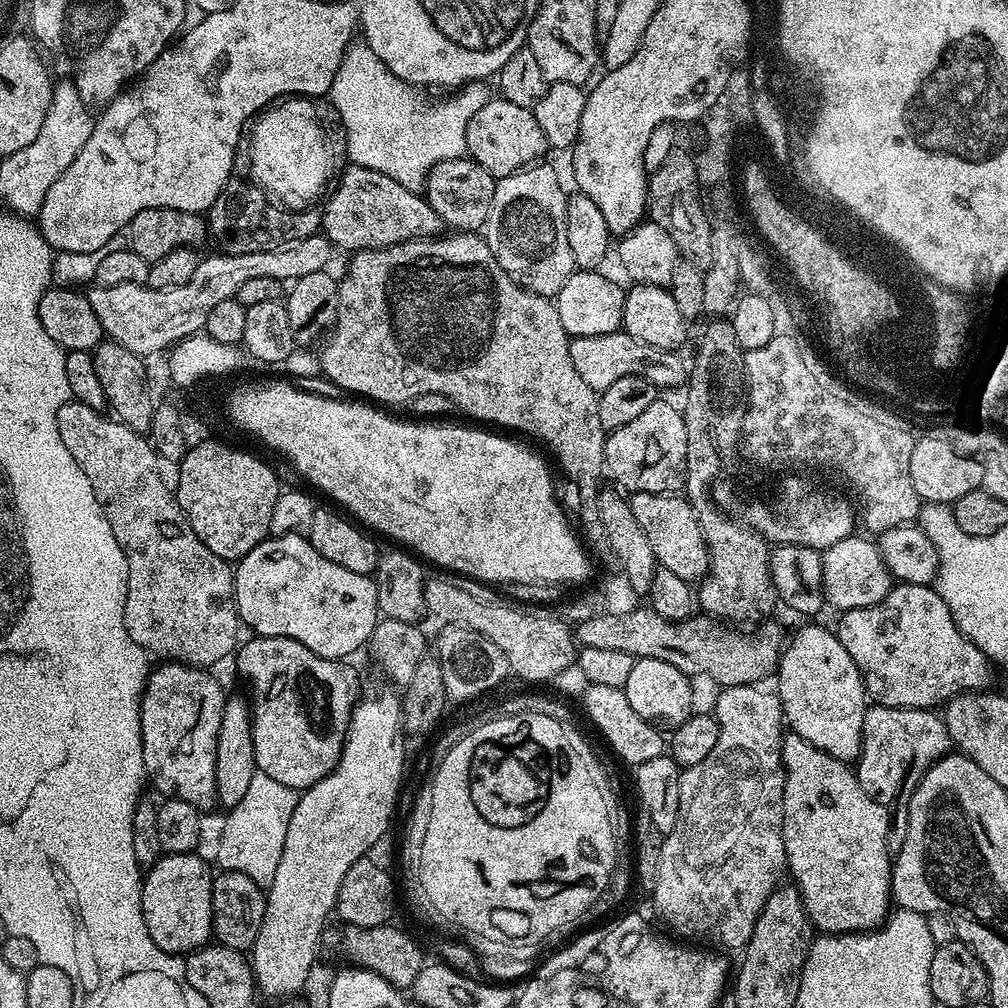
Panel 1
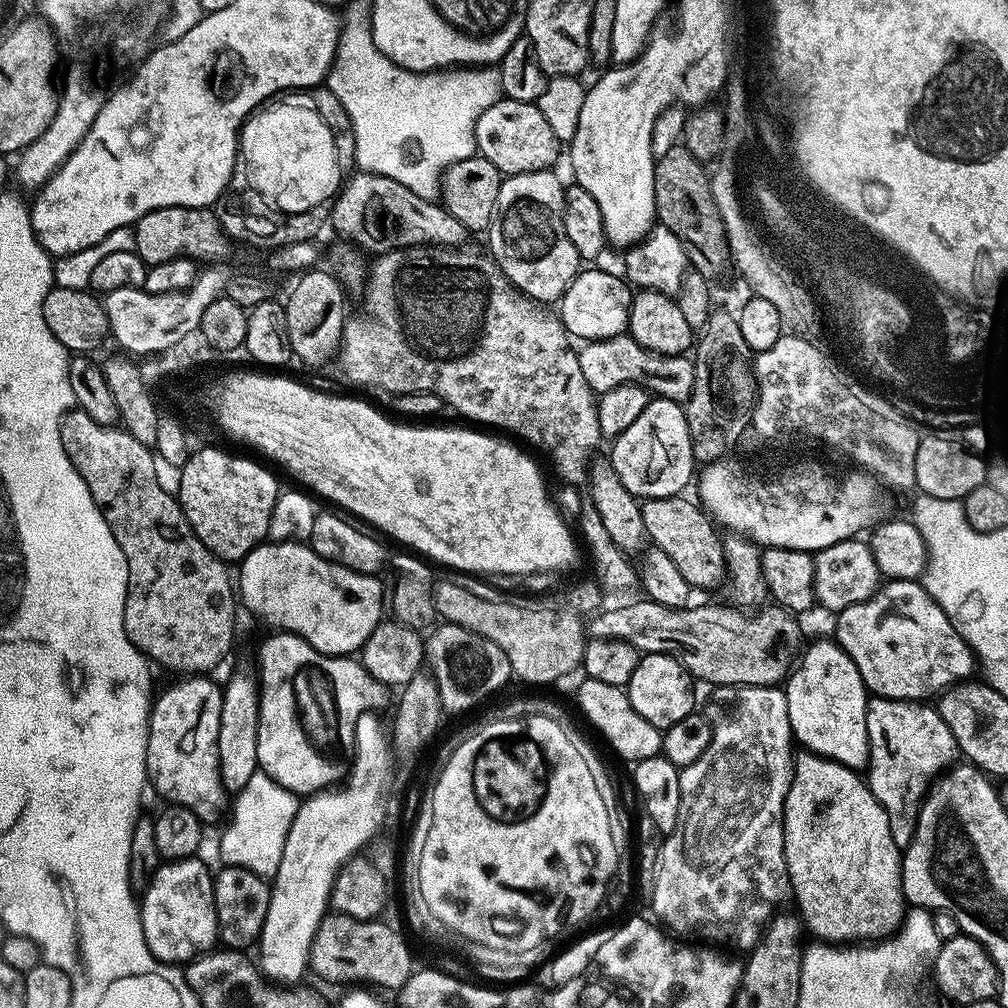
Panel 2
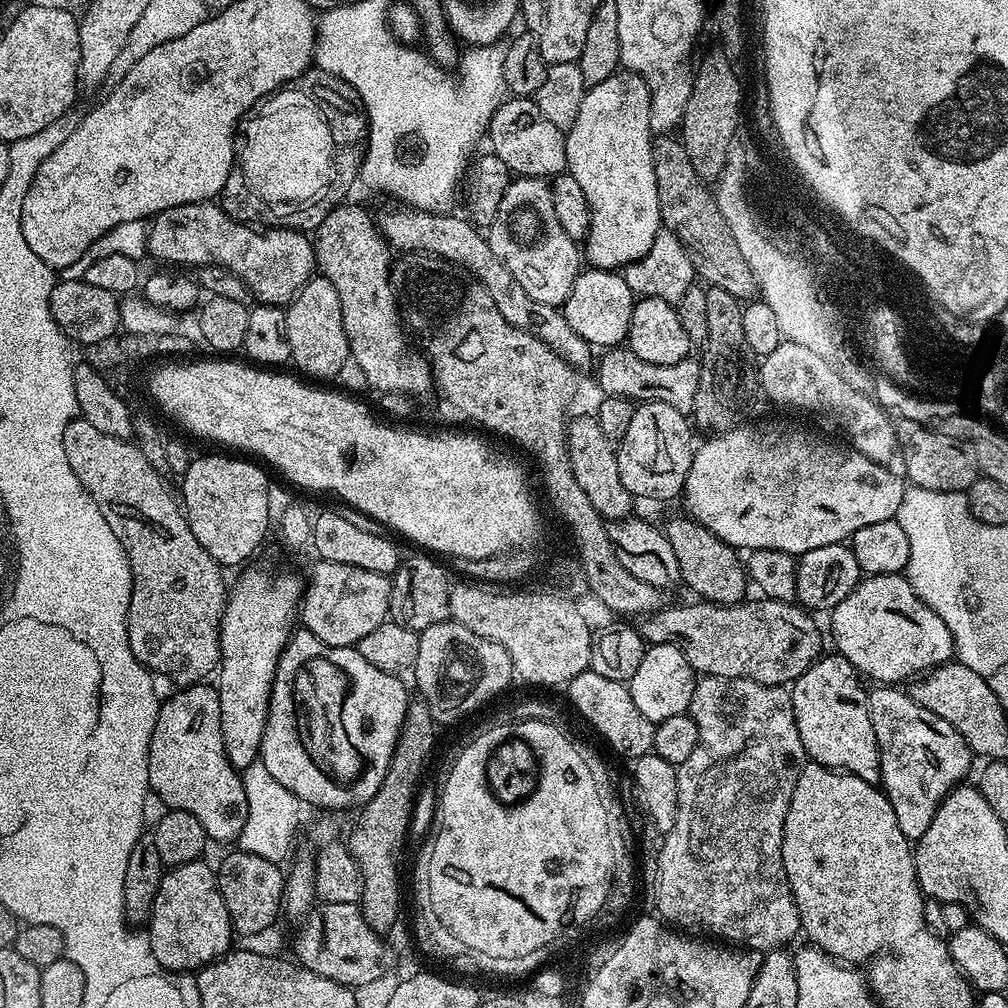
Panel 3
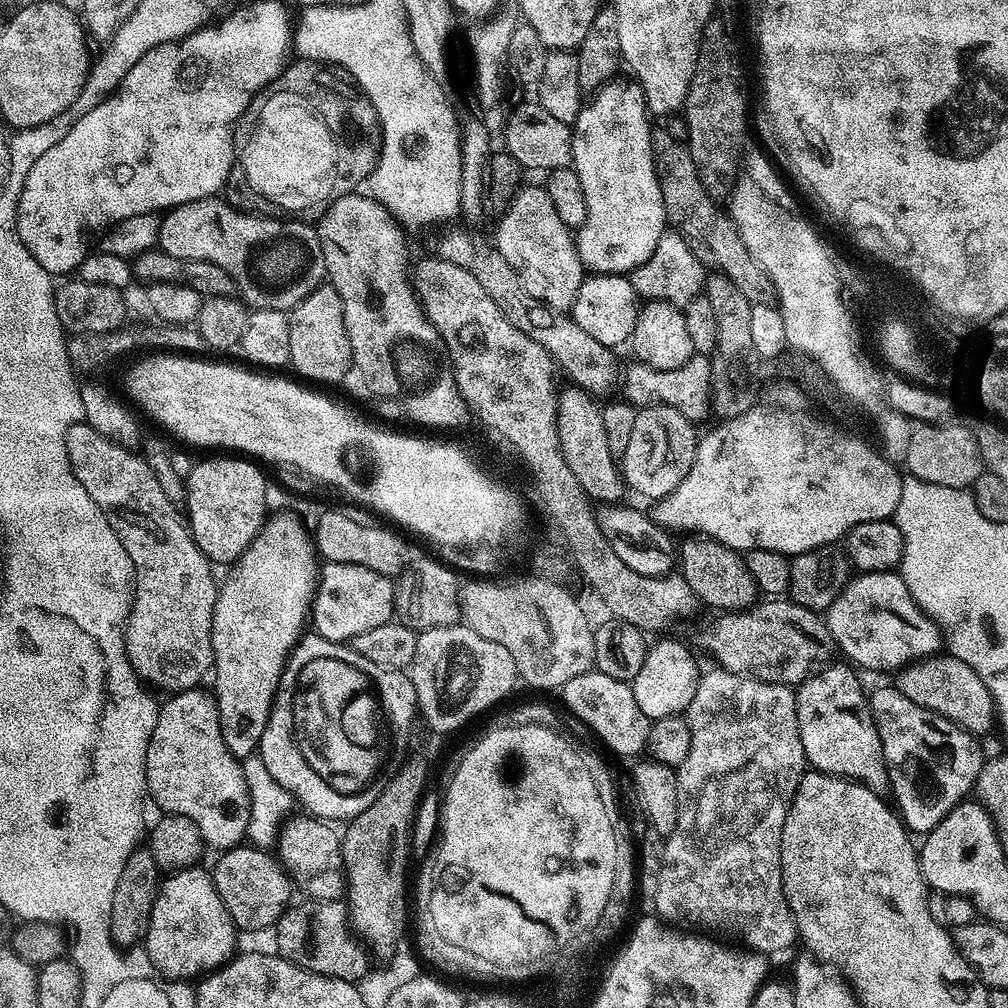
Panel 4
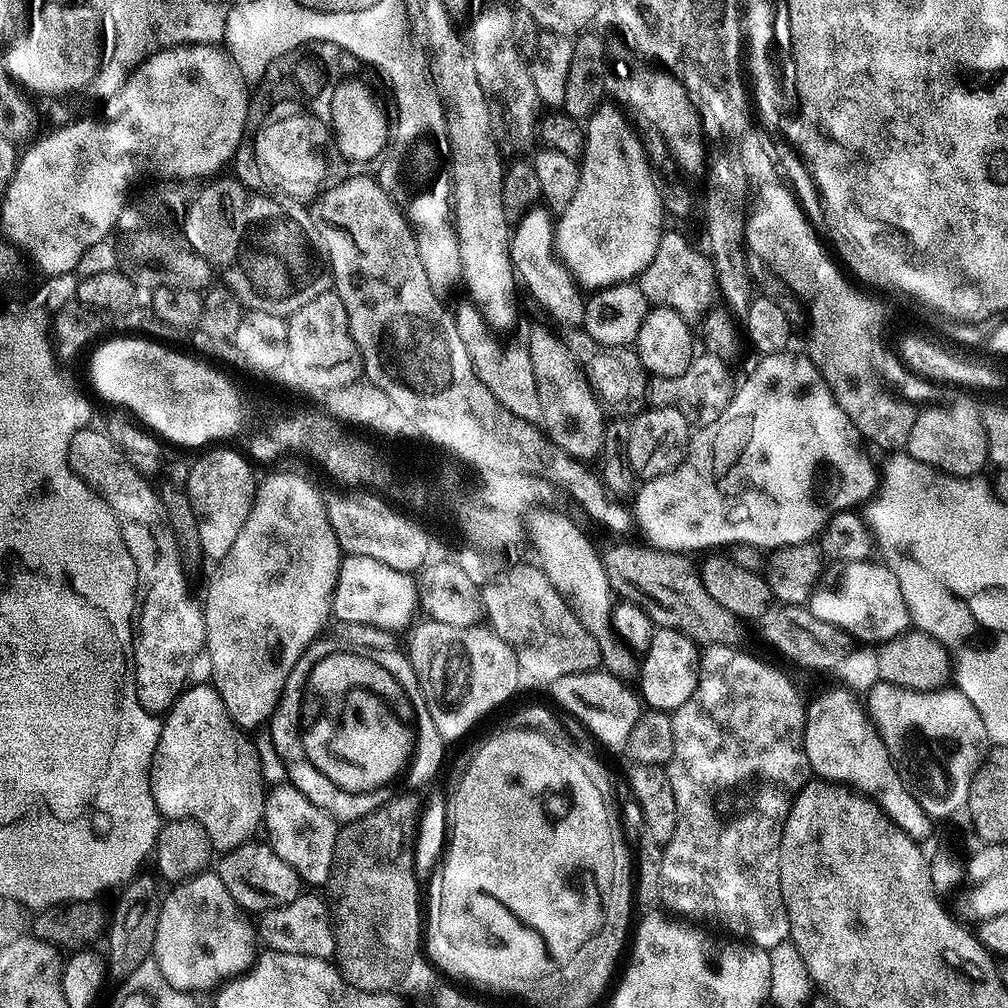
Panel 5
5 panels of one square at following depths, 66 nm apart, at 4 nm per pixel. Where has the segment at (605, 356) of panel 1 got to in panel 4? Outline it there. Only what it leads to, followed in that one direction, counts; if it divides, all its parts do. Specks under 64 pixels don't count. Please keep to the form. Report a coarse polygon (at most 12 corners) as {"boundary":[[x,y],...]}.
{"boundary":[[693,354],[678,370],[627,365],[623,399],[665,404],[688,420],[710,413],[712,361]]}

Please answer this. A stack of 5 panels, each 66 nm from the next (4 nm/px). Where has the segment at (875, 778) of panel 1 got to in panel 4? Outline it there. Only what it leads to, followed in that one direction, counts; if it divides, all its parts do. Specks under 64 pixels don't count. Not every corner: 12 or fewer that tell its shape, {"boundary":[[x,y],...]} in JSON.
{"boundary":[[871,693],[891,799],[927,834],[975,789],[979,739]]}

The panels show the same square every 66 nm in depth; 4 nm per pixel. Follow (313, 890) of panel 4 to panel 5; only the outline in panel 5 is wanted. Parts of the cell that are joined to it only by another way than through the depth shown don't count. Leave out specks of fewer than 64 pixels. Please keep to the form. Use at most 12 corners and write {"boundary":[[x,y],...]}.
{"boundary":[[291,782],[264,802],[266,843],[327,885],[337,821]]}

